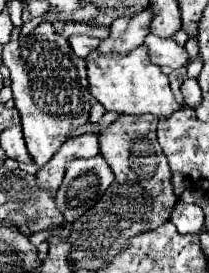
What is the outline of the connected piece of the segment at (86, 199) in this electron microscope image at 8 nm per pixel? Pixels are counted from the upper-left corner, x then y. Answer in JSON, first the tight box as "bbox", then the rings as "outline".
{"bbox":[55,155,113,223],"outline":[[[101,155],[71,161],[55,195],[57,209],[63,213],[65,221],[73,223],[87,213],[101,199],[111,181],[113,173]]]}

